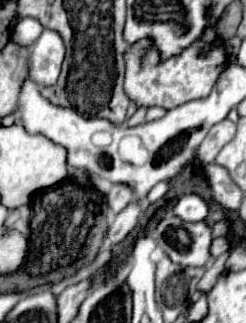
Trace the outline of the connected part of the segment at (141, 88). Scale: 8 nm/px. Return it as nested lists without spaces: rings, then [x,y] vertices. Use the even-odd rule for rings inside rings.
[[[142,39],[142,43],[134,43],[134,47],[128,47],[126,51],[126,93],[136,105],[158,105],[164,109],[174,109],[182,103],[188,103],[192,99],[204,99],[210,95],[218,75],[226,67],[226,51],[222,43],[214,43],[212,49],[202,57],[202,41],[196,41],[190,45],[182,55],[176,55],[174,59],[160,61],[158,51],[154,51],[152,43],[148,39]]]

